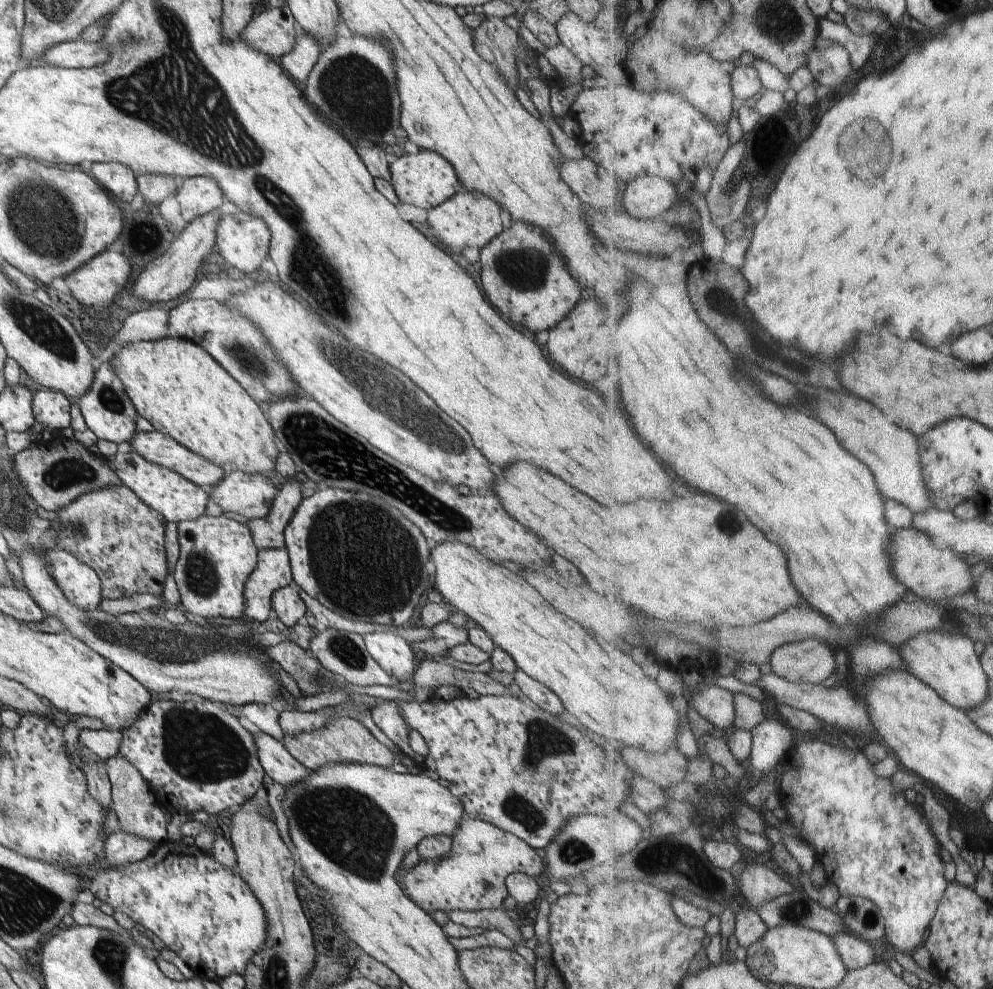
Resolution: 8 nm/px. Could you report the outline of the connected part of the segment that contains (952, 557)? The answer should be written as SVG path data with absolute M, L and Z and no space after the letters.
M914 526L897 529L891 542L891 554L897 579L924 600L944 601L975 592L977 588L973 566L965 562L963 555L952 549L941 549L929 534Z

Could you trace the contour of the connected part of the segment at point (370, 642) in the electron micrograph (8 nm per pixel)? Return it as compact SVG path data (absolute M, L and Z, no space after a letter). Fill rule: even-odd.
M374 632L363 635L370 656L396 682L413 679L415 668L413 648L406 640L392 632Z

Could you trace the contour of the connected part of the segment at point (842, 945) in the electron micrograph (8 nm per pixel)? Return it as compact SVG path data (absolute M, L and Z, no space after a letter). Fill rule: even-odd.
M848 930L846 933L837 934L834 938L850 969L863 969L876 960L876 948L860 935L851 934Z

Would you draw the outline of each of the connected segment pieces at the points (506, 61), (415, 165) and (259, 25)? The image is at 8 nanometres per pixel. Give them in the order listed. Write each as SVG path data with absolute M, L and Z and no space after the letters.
M484 16L478 29L472 30L477 53L489 63L496 65L505 76L507 85L515 92L518 85L518 56L527 62L526 50L518 39L518 33L506 25L504 19Z
M420 149L418 154L391 158L390 163L390 183L401 203L430 210L444 204L451 196L463 190L453 166L435 152Z
M287 7L261 8L242 30L242 38L256 50L278 60L296 44L299 26Z

